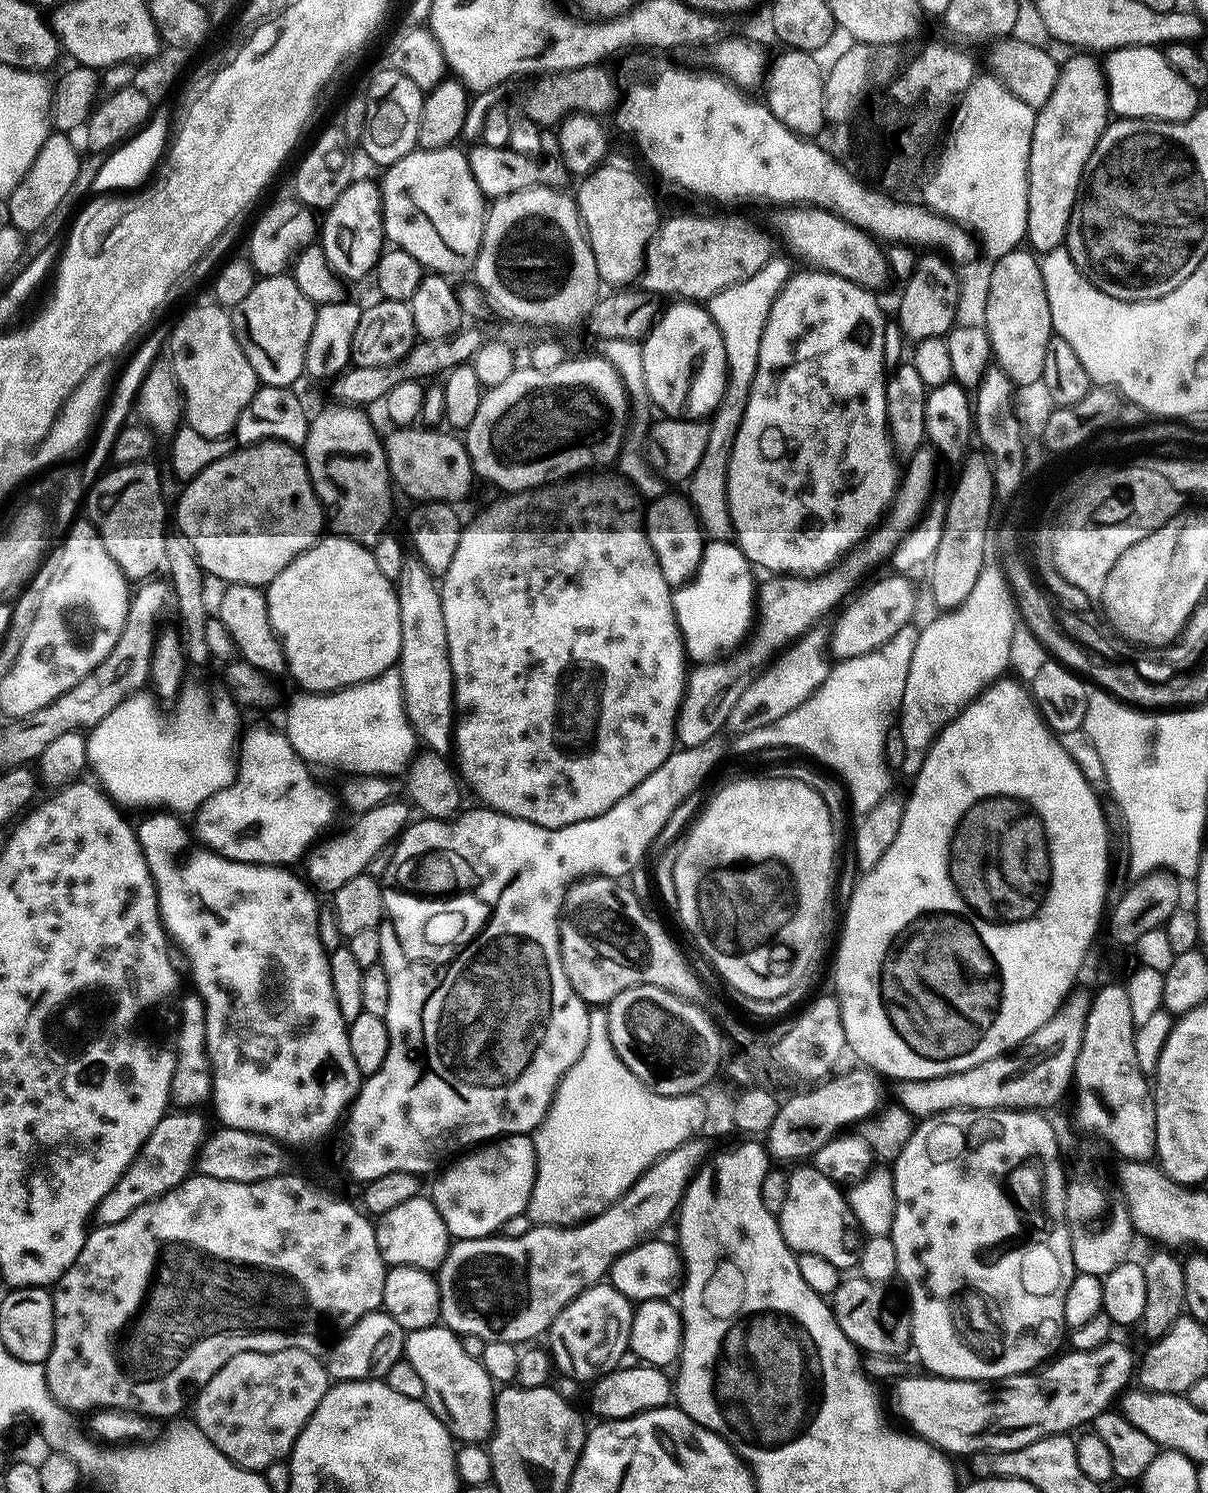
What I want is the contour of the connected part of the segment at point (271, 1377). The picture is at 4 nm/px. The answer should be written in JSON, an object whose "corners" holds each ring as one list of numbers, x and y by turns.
{"corners":[[291,1348,234,1354,234,1358,230,1358,226,1366,222,1366,218,1374,214,1374,214,1378,210,1378,210,1382,206,1382,204,1387,195,1393,194,1422,202,1430,202,1434,210,1438,212,1445,222,1454,226,1454,226,1458,234,1461,239,1468,263,1473,264,1469,272,1464,287,1461,291,1456,298,1434,302,1434,306,1422,314,1414,318,1402,322,1402,329,1387,330,1377,325,1361,315,1352]]}

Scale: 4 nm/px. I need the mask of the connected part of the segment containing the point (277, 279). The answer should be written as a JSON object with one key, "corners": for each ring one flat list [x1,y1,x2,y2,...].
{"corners":[[288,274,260,276,250,294,231,309,234,334,261,385,292,388,295,380,305,375,306,346,314,330,316,309]]}

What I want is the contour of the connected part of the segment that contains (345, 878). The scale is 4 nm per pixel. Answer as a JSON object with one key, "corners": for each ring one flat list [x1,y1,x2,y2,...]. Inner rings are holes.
{"corners":[[396,798,389,803,380,804,377,808,372,808,368,812,359,813,355,817,356,825,353,828,348,828,345,832,340,832,337,836,322,841,314,850,312,848,306,856,306,860,308,858,307,883,321,893,324,891,325,894,331,894,338,890,338,886,346,886,346,882,350,882,350,878,365,875,369,871,368,863,384,847,387,849,409,823,409,805,403,799,401,800]]}

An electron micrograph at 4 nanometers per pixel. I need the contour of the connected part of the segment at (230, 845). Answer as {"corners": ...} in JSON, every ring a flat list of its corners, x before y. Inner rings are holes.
{"corners":[[252,728,245,736,241,735,238,740,238,763,236,766,236,780,230,786,226,786,222,790,218,790,218,794,211,796,205,804,200,805,194,813,196,819,196,832,194,828,194,836,201,840,203,847,209,852,215,852,217,856,225,856,227,860,237,860,243,864,274,864,277,866,295,865,295,860,307,851,306,840,312,837,316,832,320,832,327,826,328,821,332,818,332,796,323,788,322,785,316,784,316,780,312,777,313,769,299,756,294,750,294,746,290,746,287,736,283,731,272,728]]}

